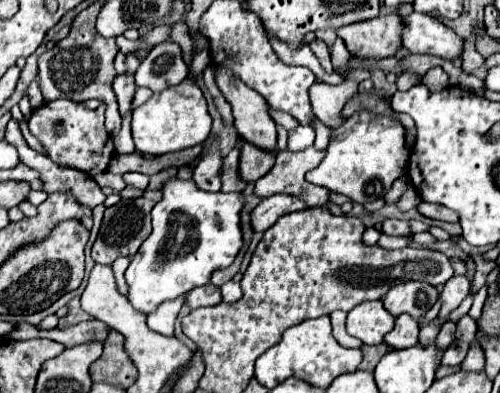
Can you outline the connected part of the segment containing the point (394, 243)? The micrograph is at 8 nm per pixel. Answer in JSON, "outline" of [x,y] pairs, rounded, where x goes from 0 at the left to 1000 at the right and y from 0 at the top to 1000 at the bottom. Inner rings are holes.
{"outline":[[[762,598],[762,608],[758,608],[758,623],[762,628],[774,628],[774,634],[806,634],[810,623],[818,623],[822,618],[822,603],[814,603],[810,598],[810,608],[802,608],[802,598],[794,598],[794,603],[782,603],[782,598]]]}

